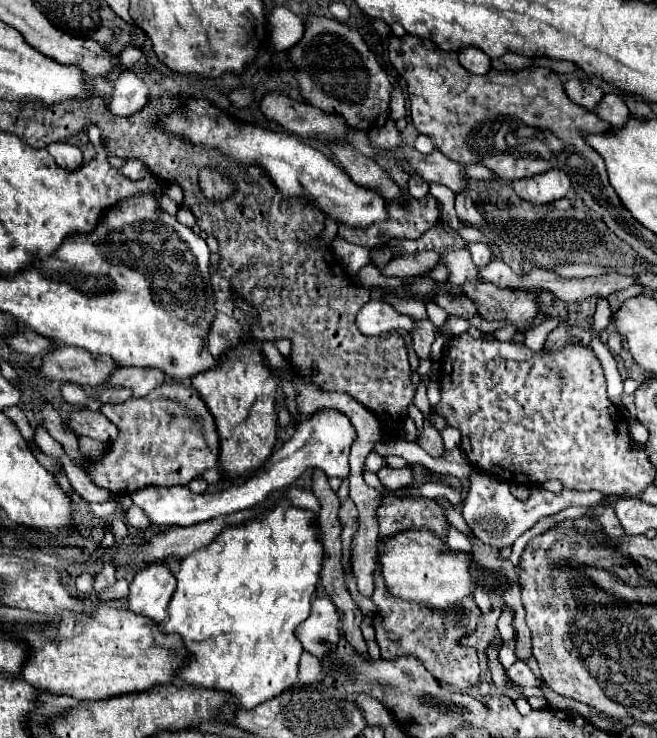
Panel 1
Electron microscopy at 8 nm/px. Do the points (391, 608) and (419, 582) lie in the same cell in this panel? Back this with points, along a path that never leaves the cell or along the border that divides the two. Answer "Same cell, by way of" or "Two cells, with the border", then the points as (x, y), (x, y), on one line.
Two cells, with the border (383, 579), (387, 593), (393, 594), (394, 598), (399, 598), (399, 601), (411, 602), (413, 605), (420, 605), (423, 606), (423, 609), (431, 610)

